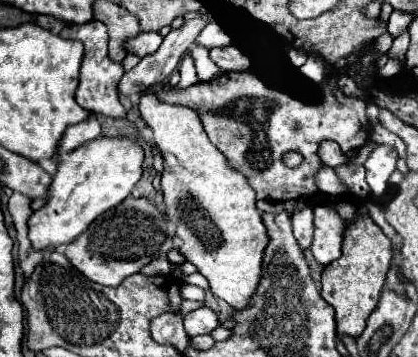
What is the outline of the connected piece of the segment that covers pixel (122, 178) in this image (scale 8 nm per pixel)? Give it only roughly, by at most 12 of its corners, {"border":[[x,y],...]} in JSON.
{"border":[[66,130],[34,248],[60,248],[130,196],[144,148],[100,136]]}

